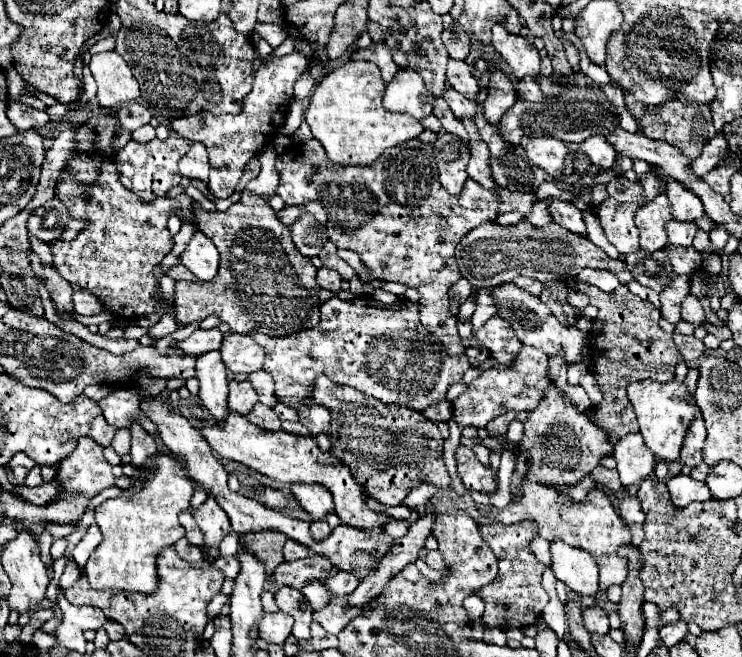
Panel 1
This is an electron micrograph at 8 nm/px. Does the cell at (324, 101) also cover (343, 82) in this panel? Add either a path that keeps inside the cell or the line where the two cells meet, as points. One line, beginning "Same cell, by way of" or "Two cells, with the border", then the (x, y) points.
Same cell, by way of (328, 87)

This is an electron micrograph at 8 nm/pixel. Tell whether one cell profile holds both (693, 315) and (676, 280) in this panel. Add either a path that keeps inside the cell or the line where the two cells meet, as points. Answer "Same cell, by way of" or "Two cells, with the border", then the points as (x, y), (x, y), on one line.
Two cells, with the border (682, 320), (682, 303), (688, 295), (692, 294)

